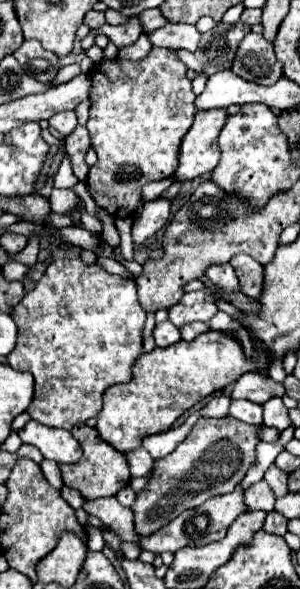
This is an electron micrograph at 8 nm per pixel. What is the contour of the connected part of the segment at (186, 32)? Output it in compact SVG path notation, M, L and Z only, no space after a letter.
M167 24L147 34L153 46L163 46L171 50L195 52L201 40L201 32L193 24Z

